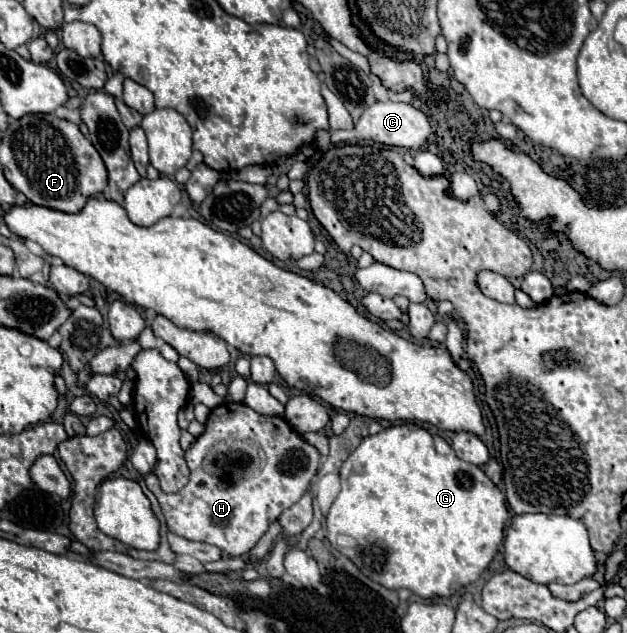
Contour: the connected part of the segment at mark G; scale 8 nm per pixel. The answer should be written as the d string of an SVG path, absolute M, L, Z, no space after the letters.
M413 422L395 424L395 426L389 426L389 428L381 430L375 436L363 438L359 448L341 466L341 492L335 498L335 502L331 504L331 510L327 514L327 532L329 532L327 538L329 538L329 542L331 542L331 546L335 550L345 554L373 582L377 582L377 584L381 584L381 586L385 586L389 590L407 588L407 590L411 590L413 594L417 594L417 596L421 596L425 600L431 600L431 598L451 598L461 588L465 588L467 584L475 582L489 568L489 564L493 562L493 556L499 550L501 542L503 542L505 522L509 518L505 494L487 478L487 474L479 466L463 462L461 458L457 458L455 452L451 450L451 446L443 438L442 446L437 446L435 440L437 438L433 438L427 430L419 428Z

